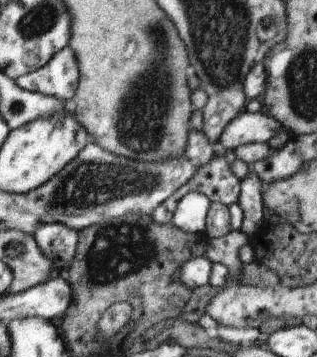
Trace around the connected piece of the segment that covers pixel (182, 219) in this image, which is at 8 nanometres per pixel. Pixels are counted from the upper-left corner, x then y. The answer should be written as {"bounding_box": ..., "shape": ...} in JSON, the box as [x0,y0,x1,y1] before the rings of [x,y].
{"bounding_box":[171,192,211,233],"shape":[[[187,192],[175,204],[171,223],[187,233],[204,233],[211,201],[199,192]]]}

